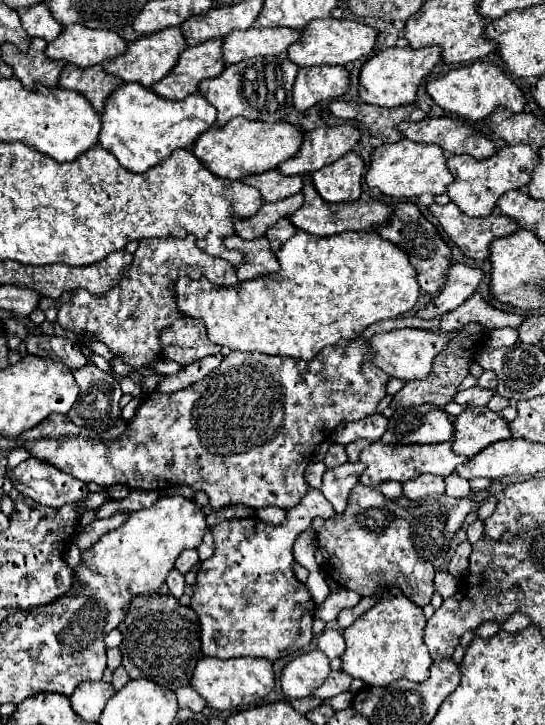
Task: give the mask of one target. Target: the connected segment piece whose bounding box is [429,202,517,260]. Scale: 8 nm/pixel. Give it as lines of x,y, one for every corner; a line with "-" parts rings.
453,202
445,206
431,204
429,210
463,254
473,260
489,258
489,244
517,230
517,222
509,216
489,214
485,218
469,218

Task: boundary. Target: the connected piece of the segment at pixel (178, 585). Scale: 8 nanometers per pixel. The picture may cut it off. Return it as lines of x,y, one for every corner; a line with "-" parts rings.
171,570
169,576
167,576
167,586
169,586
169,590
171,590
171,594
175,598
181,598
183,596
183,588
185,588
185,580
177,570

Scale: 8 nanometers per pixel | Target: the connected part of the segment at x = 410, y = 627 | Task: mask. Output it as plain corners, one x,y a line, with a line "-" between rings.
399,590
381,596
371,610
367,610
353,626
343,632
347,642
347,650
341,656
343,670
349,676
367,682
369,686
379,688
385,688
399,678
425,682
429,678
429,666
433,664
423,644
425,622
427,618
423,616
421,608
409,602

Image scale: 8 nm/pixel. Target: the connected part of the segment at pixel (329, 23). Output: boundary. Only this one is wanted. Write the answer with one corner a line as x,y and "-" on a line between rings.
325,18
325,20
313,20
303,28
303,38
301,42
293,44
287,50
289,60
293,60
297,66
319,66
319,64
347,64
355,62
363,56
369,56
377,44
379,32
373,26
361,24
357,20
335,20
335,18

